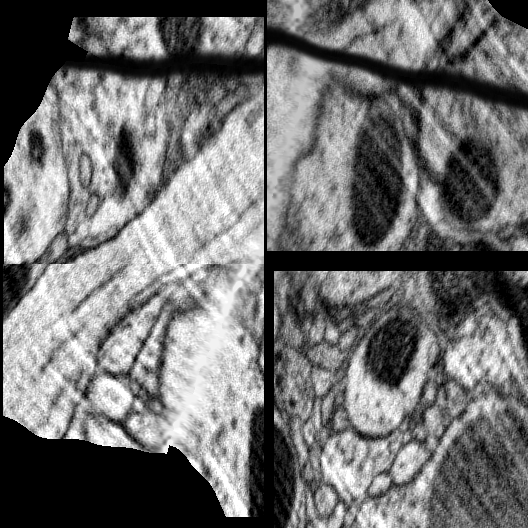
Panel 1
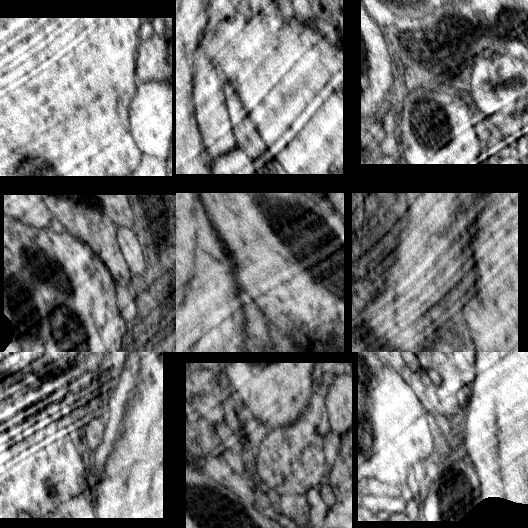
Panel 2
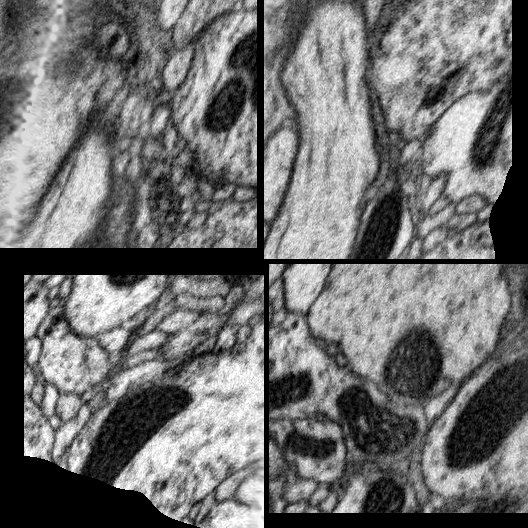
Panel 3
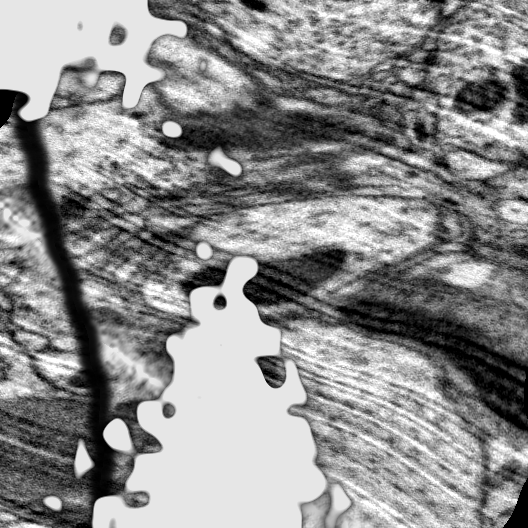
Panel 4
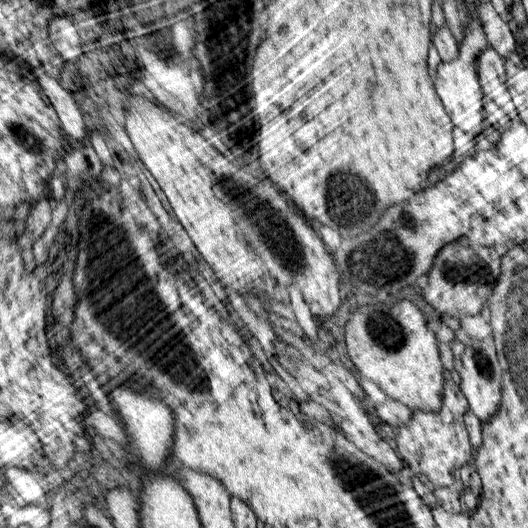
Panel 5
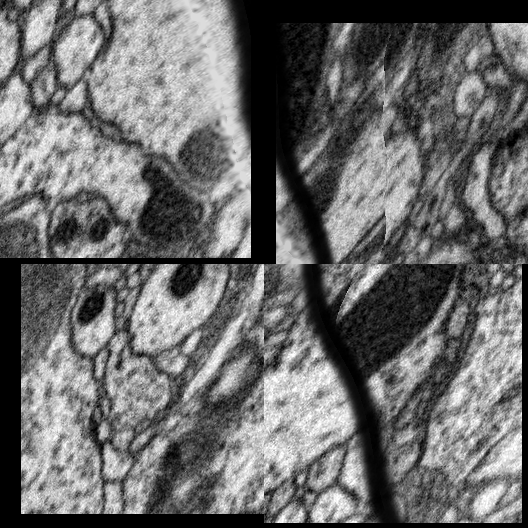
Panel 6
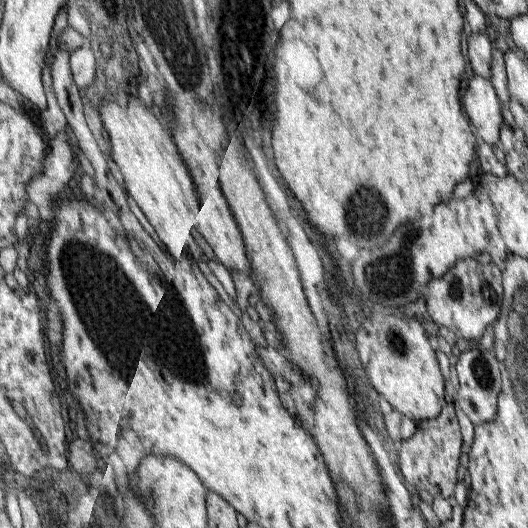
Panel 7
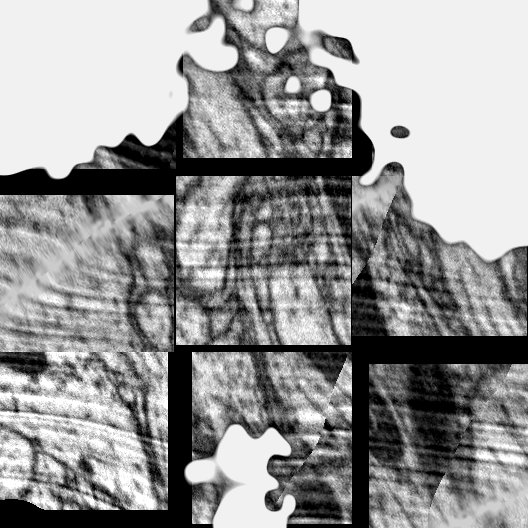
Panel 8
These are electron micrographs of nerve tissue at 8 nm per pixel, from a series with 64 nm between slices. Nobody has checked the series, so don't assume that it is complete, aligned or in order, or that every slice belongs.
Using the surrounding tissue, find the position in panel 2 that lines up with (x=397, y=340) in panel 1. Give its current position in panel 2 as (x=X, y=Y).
(x=428, y=109)

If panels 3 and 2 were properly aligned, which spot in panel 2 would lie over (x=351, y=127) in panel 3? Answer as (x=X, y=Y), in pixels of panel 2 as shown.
(x=501, y=420)

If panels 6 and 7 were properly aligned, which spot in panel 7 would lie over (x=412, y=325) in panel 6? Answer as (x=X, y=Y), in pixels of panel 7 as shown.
(x=96, y=326)

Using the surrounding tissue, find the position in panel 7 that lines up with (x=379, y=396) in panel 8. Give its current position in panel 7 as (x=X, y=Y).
(x=198, y=30)

